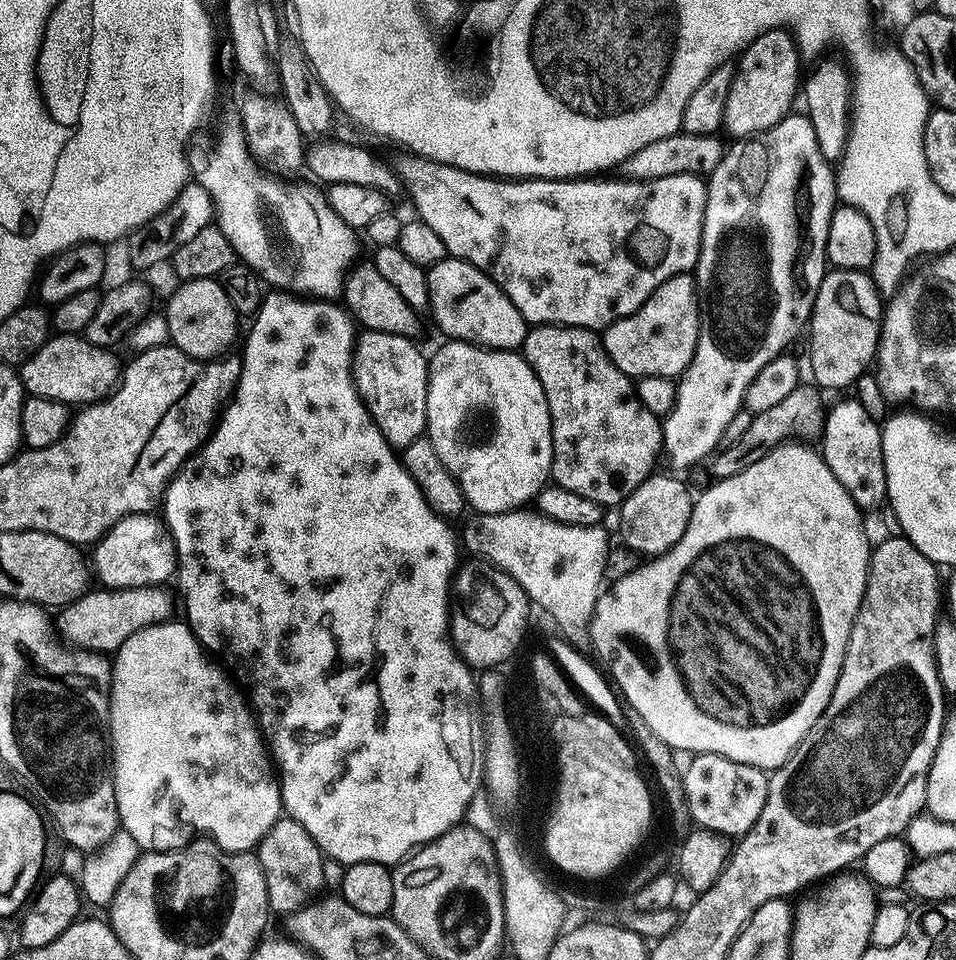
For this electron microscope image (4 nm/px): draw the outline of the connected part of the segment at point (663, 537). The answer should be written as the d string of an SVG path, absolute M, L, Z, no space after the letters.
M652 474L643 480L638 487L625 498L623 504L619 505L620 512L620 536L619 538L632 552L641 554L645 552L648 558L656 558L673 548L682 538L686 526L690 522L690 514L694 503L693 493L688 493L688 488L680 480L674 480L670 476L658 476Z

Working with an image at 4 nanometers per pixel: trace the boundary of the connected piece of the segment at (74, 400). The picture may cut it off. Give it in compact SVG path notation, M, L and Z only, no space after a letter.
M53 335L26 363L19 365L20 383L28 396L50 398L59 404L87 406L107 397L118 383L118 364L99 344L92 344L83 335Z

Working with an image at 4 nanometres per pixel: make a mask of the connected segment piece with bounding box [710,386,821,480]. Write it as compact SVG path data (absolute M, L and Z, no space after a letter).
M799 386L794 389L788 398L766 410L764 414L753 415L750 428L742 438L721 447L719 451L711 457L713 477L716 480L725 480L730 478L734 473L746 470L746 466L754 466L758 458L762 458L770 450L780 447L781 444L791 441L795 432L800 432L804 424L812 424L816 420L816 411L820 408L821 393L815 387L806 388Z

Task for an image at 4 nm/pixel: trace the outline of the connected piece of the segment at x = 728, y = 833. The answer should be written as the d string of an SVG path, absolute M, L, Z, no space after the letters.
M702 752L691 757L692 760L682 772L684 798L691 819L701 829L718 832L725 838L743 838L758 822L762 806L768 797L768 776L754 766L734 762L725 756Z

